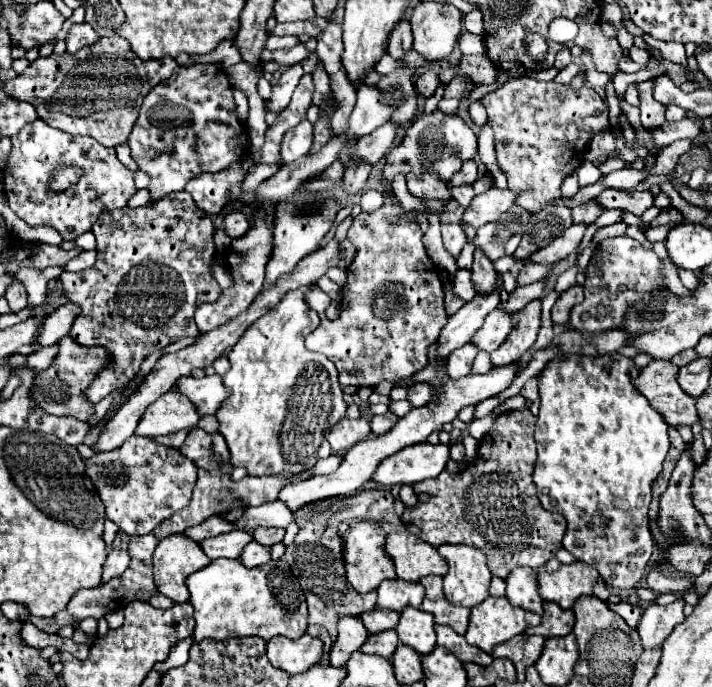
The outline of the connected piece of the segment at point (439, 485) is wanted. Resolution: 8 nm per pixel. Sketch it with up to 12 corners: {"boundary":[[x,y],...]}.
{"boundary":[[529,407],[501,415],[473,469],[413,485],[405,529],[465,543],[505,579],[563,547],[537,499]]}

